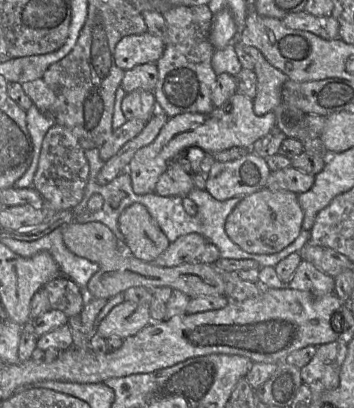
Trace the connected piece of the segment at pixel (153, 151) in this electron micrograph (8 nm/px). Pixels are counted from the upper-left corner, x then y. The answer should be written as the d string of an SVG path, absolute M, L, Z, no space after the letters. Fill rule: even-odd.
M236 91L229 100L231 111L215 107L209 113L184 113L170 117L156 138L140 148L127 166L134 193L137 195L154 193L158 179L166 171L169 162L185 149L198 147L213 155L232 147L251 148L256 140L276 126L275 112L257 116L253 111L253 99L246 95Z

